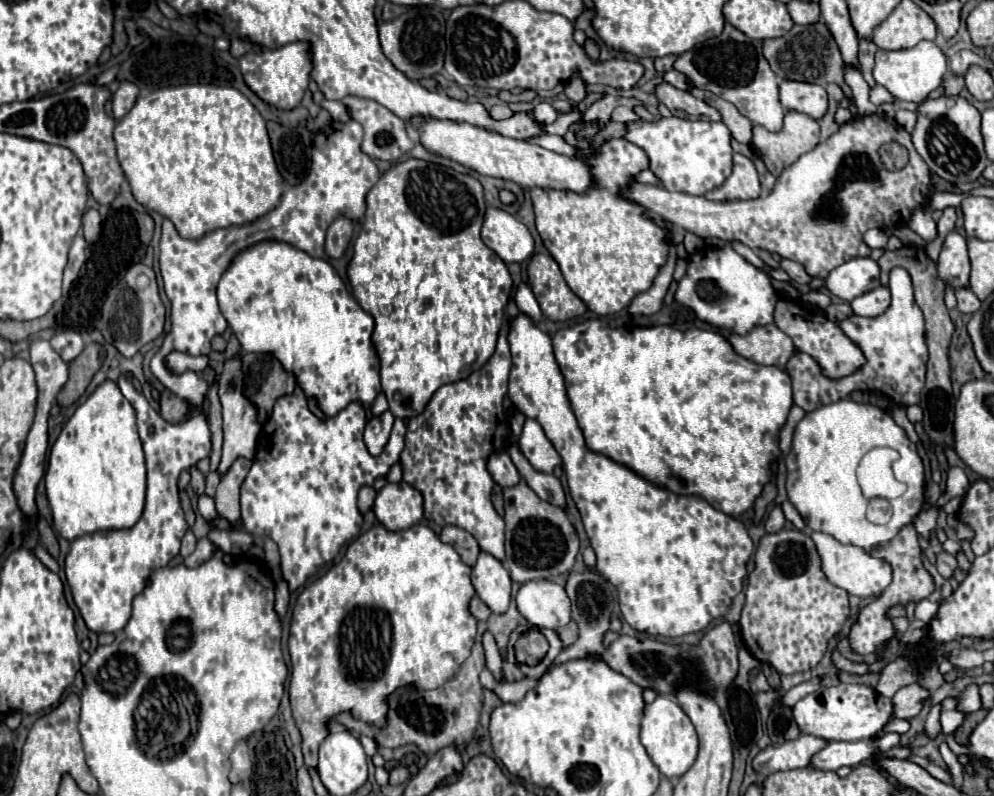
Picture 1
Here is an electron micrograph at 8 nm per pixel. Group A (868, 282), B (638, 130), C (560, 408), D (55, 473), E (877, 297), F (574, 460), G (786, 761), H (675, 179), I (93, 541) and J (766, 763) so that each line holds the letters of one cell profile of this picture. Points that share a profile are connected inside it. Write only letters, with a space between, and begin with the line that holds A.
A
B H
C F
D
E
G J
I

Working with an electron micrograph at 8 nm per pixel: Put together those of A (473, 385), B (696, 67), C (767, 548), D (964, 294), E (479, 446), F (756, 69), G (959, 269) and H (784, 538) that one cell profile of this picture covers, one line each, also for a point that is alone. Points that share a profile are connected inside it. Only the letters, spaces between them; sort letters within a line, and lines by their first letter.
A E
B F
C H
D
G

